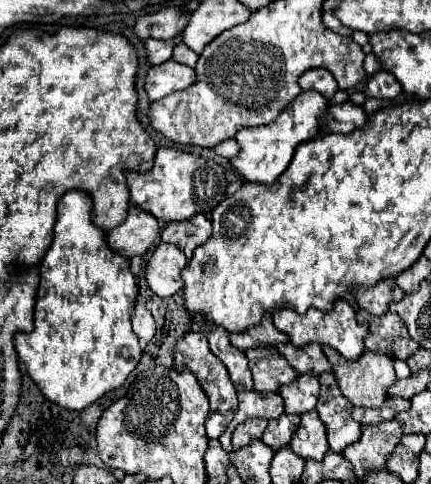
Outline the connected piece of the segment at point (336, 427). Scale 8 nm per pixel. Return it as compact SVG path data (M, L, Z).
M332 373L320 375L320 395L318 395L316 411L326 427L328 445L332 451L342 453L344 447L360 439L362 425L352 419L350 415L352 403L346 401L346 397L340 393Z

